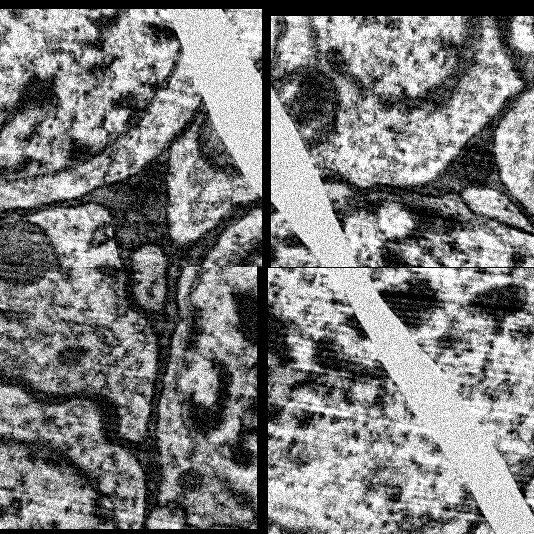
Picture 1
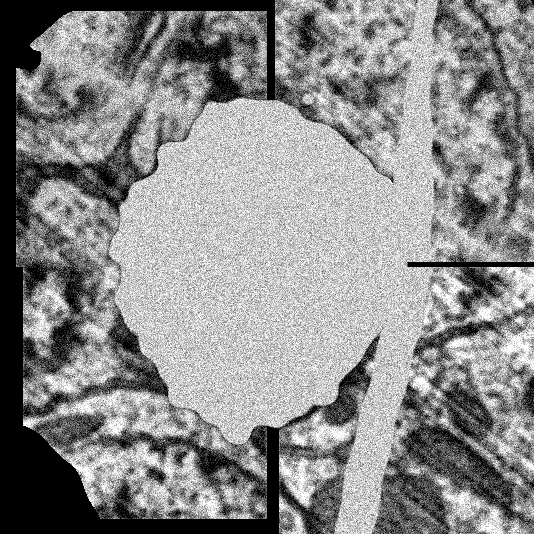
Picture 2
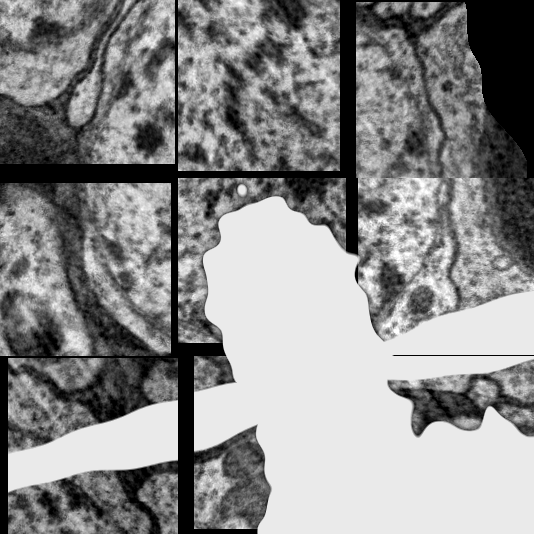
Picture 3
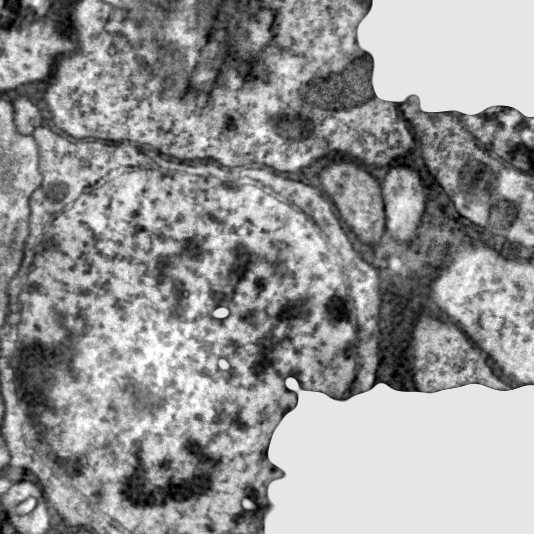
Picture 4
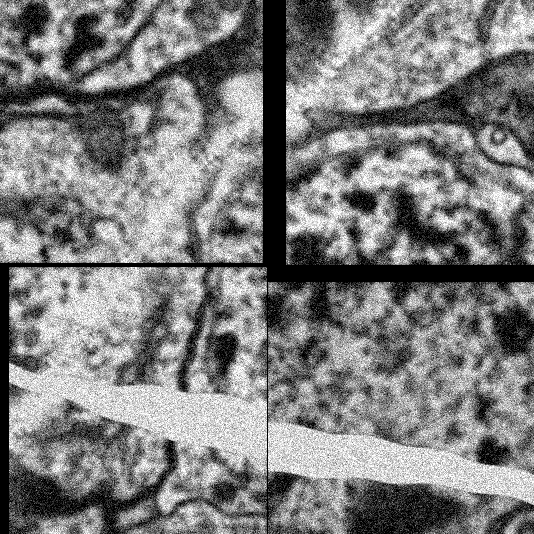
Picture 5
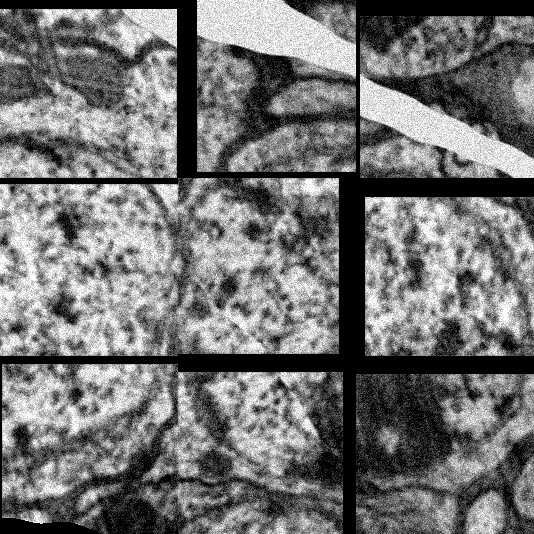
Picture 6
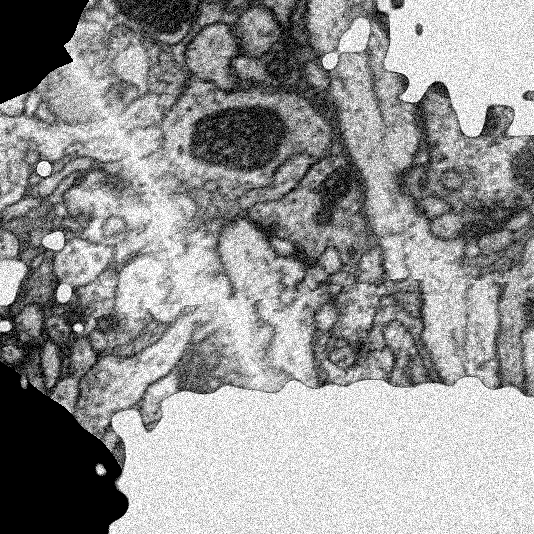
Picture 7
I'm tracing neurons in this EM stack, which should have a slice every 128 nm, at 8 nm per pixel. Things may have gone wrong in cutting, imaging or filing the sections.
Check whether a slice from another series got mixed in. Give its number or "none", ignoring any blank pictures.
7

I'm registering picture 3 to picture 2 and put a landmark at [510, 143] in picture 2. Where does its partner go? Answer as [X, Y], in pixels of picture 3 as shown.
[438, 214]

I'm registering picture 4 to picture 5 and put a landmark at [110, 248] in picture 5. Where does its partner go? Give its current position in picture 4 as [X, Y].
[262, 92]

